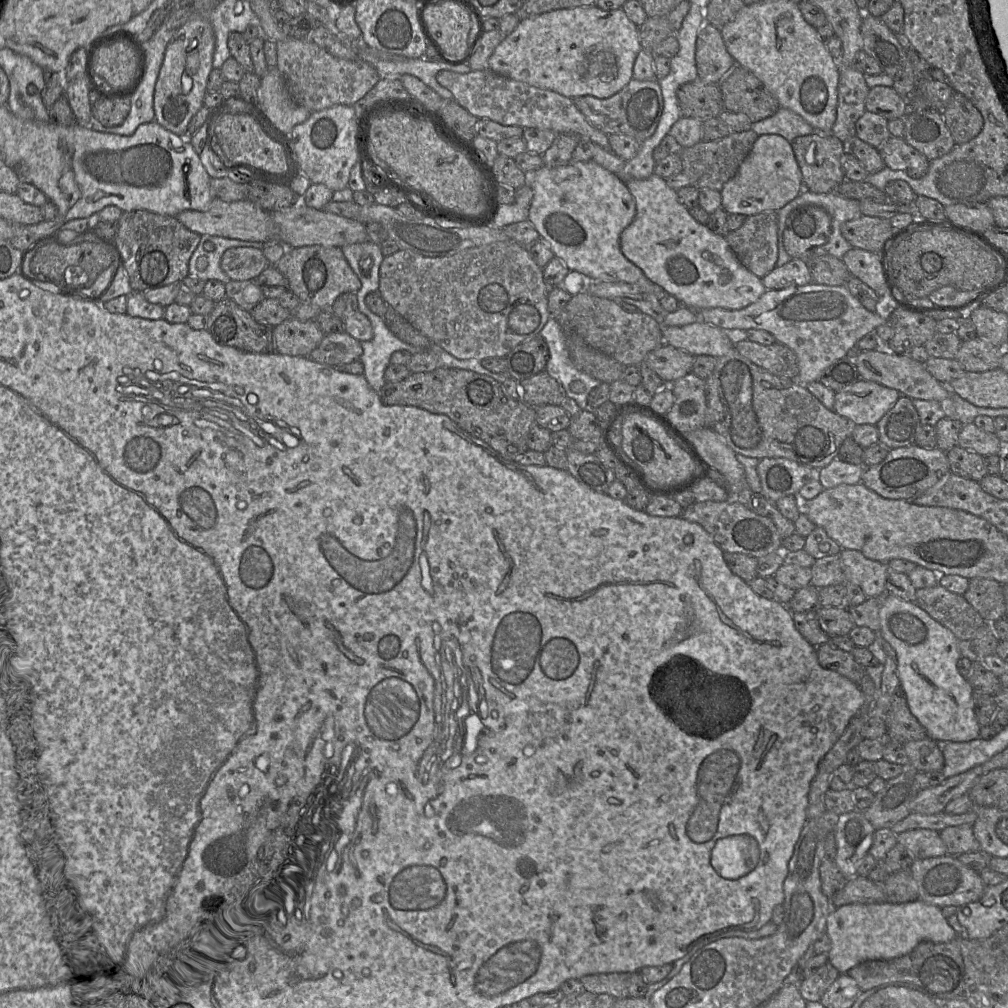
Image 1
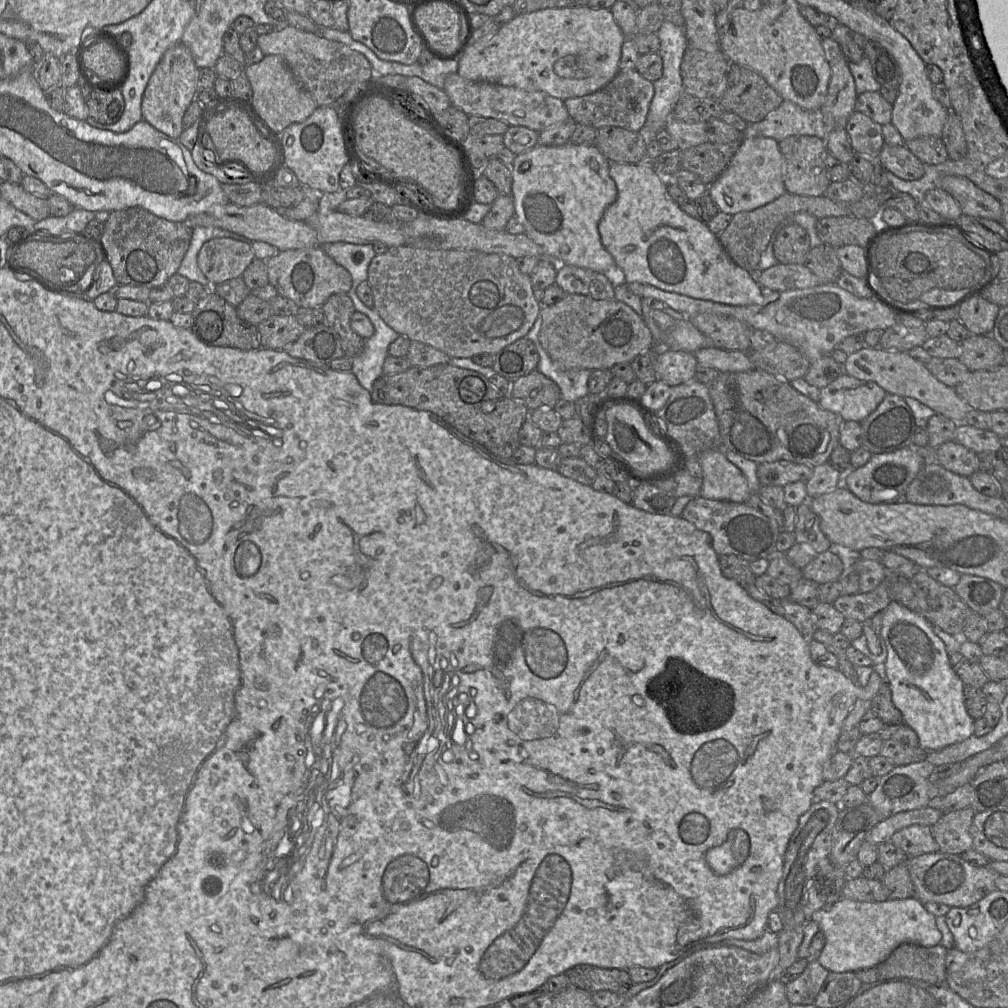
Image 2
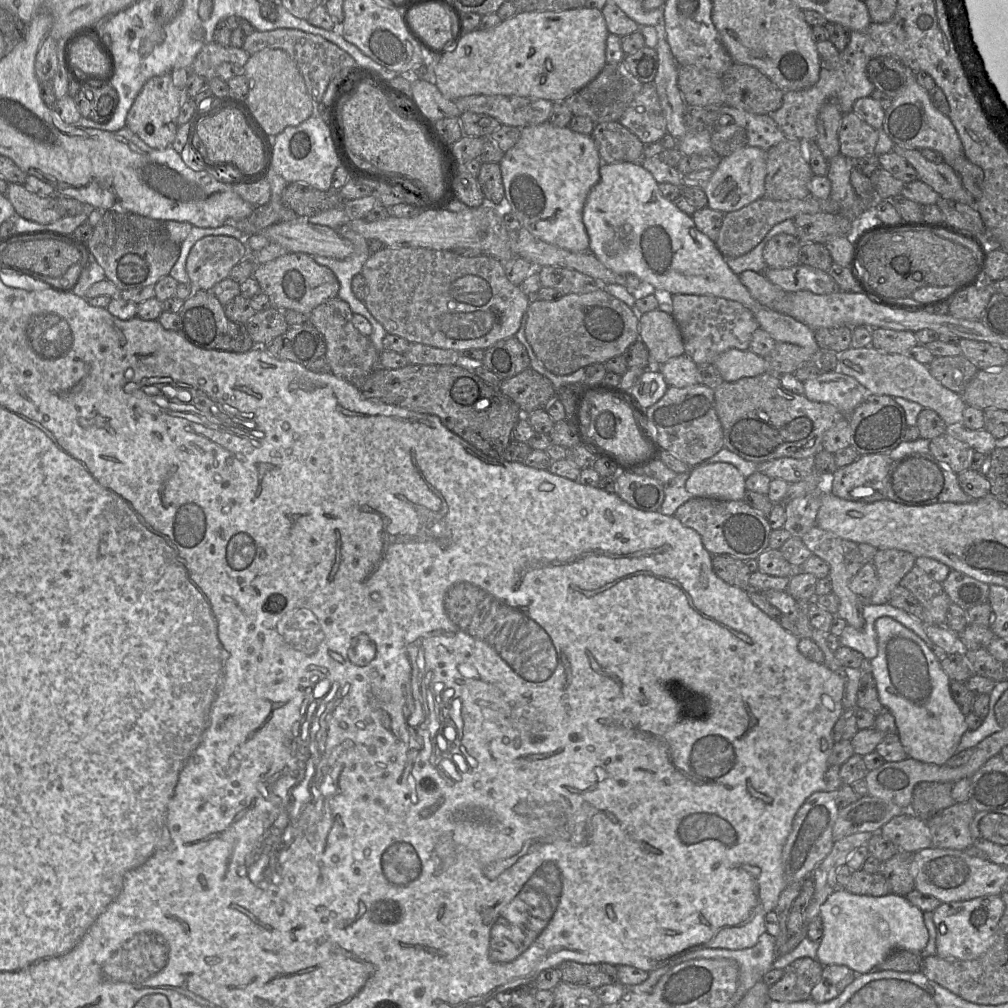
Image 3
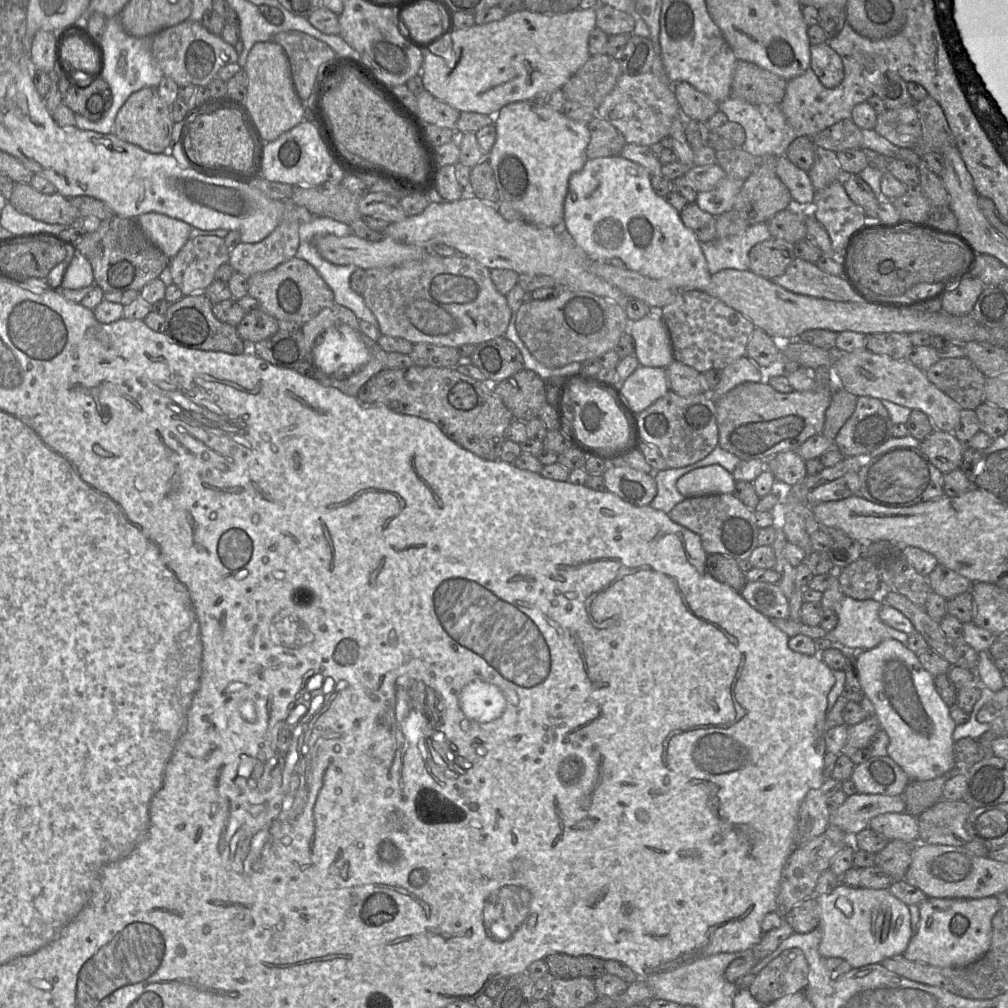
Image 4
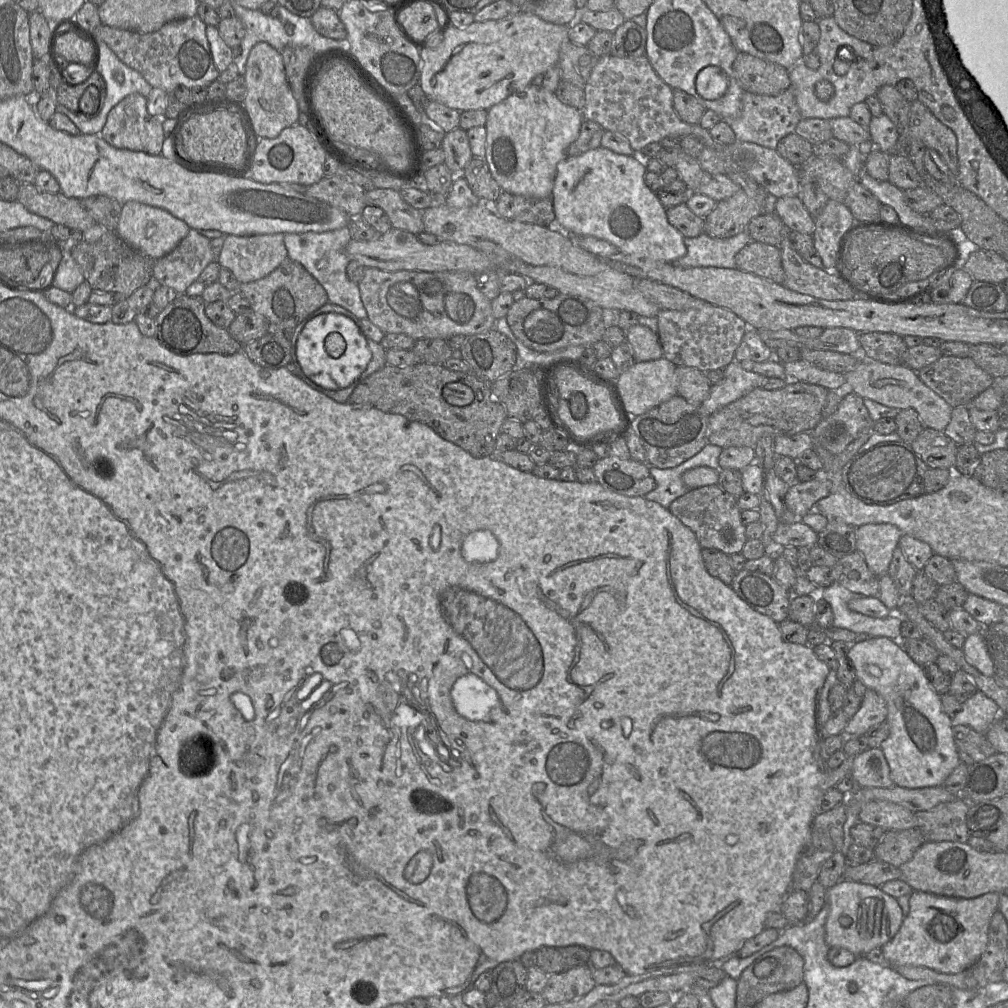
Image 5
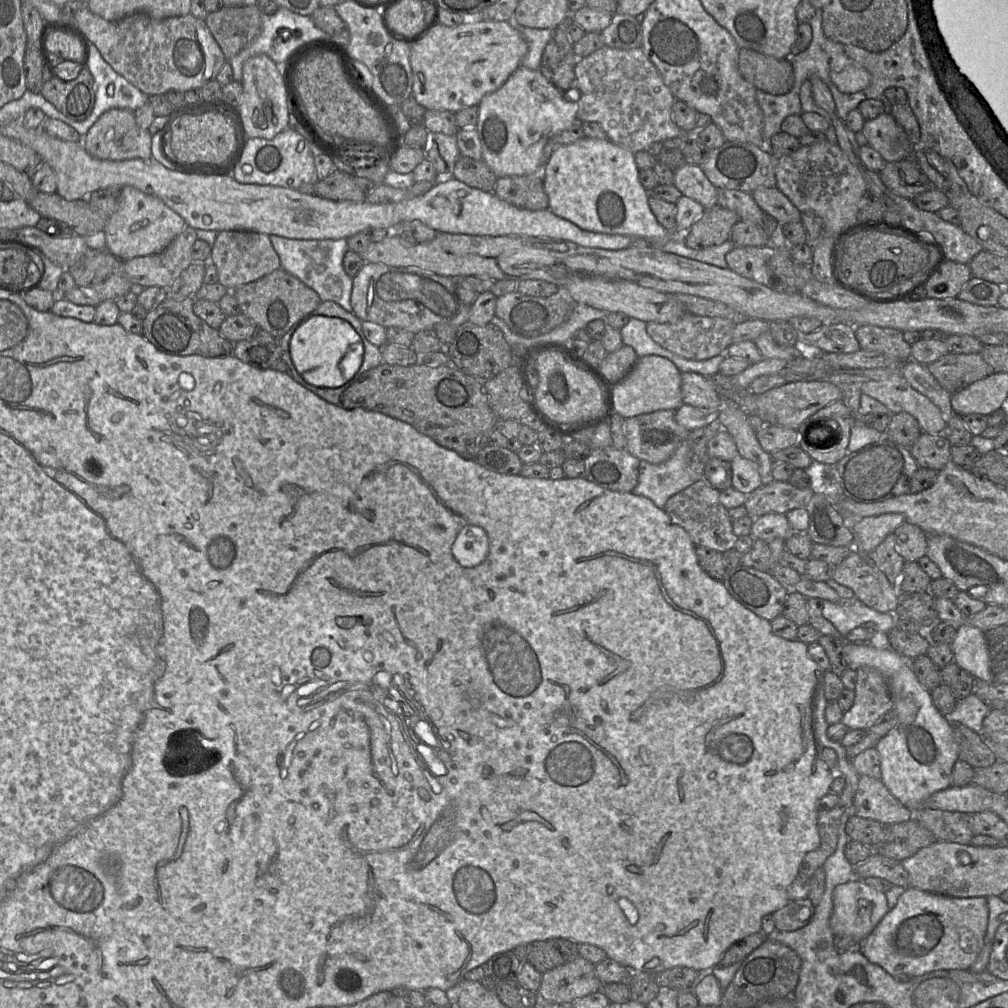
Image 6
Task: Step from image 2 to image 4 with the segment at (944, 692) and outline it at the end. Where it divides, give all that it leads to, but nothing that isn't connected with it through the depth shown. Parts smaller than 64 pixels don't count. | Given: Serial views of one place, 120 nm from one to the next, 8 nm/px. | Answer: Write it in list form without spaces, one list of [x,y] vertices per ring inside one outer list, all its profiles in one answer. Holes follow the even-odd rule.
[[[886,639],[870,650],[857,652],[855,659],[864,694],[875,708],[880,728],[889,737],[887,755],[911,780],[931,780],[955,767],[953,732],[957,724],[950,716],[949,706],[936,690],[934,676],[924,669],[917,654],[898,640]]]

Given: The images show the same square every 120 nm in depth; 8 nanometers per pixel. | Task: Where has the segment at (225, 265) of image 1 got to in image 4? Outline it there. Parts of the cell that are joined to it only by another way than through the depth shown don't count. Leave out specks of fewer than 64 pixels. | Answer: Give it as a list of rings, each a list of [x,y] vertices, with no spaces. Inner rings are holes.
[[[217,236],[190,238],[178,254],[170,260],[168,267],[173,284],[181,289],[184,296],[203,293],[215,281],[215,273],[218,268],[229,262],[230,251],[224,239]]]

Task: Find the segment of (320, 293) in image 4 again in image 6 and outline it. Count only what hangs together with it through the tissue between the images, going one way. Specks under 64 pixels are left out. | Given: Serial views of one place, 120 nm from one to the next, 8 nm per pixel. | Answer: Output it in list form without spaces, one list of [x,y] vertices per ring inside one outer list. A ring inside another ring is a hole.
[[[281,268],[230,292],[237,300],[241,313],[250,318],[258,329],[265,330],[276,338],[282,338],[293,325],[312,313],[322,302],[313,289]]]

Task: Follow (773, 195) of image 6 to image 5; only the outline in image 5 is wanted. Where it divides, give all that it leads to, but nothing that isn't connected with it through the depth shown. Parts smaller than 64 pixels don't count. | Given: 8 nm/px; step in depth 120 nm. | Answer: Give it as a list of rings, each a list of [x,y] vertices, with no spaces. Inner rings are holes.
[[[798,196],[775,198],[774,210],[791,231],[812,236],[815,219],[806,210]]]

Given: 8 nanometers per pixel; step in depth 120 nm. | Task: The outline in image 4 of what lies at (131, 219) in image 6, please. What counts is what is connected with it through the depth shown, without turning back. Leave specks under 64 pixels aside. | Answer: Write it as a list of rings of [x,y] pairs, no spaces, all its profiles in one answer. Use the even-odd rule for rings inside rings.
[[[146,213],[138,218],[144,232],[169,259],[174,258],[190,239],[193,226],[161,213]]]

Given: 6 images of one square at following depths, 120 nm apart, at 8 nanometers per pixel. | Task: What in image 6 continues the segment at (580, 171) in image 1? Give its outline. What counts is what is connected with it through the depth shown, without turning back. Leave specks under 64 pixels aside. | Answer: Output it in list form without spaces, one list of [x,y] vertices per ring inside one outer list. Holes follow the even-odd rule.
[[[520,65],[496,91],[485,95],[478,105],[477,131],[482,145],[482,159],[497,178],[503,176],[534,174],[544,177],[544,148],[551,137],[567,130],[577,118],[575,97],[568,97],[555,87],[540,70]]]

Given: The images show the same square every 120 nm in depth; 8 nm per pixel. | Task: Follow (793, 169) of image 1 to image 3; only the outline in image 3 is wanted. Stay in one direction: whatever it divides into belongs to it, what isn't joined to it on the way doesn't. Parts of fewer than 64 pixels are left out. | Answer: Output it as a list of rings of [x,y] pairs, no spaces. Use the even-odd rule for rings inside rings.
[[[745,145],[722,158],[704,189],[708,199],[708,208],[726,214],[763,198],[767,173],[766,154],[766,150]]]

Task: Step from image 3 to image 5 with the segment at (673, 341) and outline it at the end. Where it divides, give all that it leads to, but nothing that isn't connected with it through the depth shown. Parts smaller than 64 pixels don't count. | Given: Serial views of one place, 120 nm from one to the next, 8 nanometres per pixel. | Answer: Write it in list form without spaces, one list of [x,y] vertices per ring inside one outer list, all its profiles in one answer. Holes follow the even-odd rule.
[[[634,324],[626,330],[626,340],[629,342],[635,362],[656,360],[663,357],[663,350],[658,338],[650,328]]]

